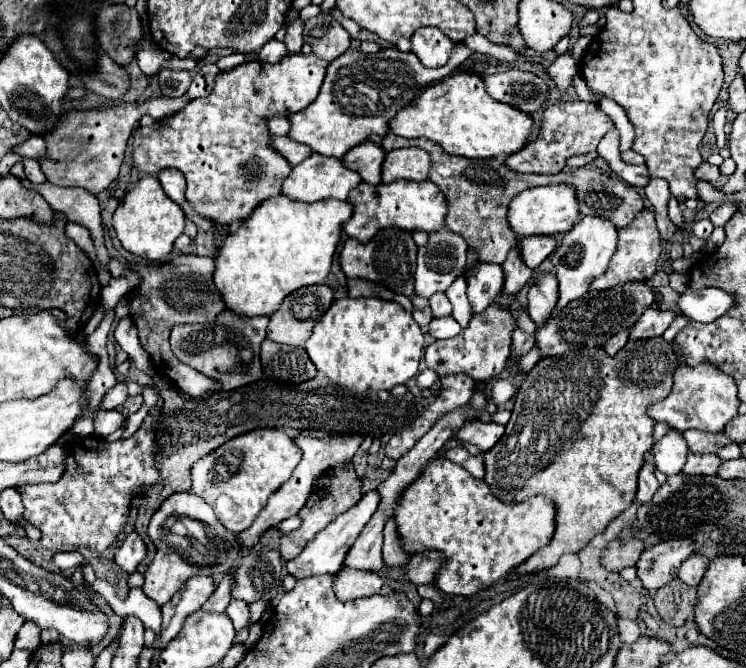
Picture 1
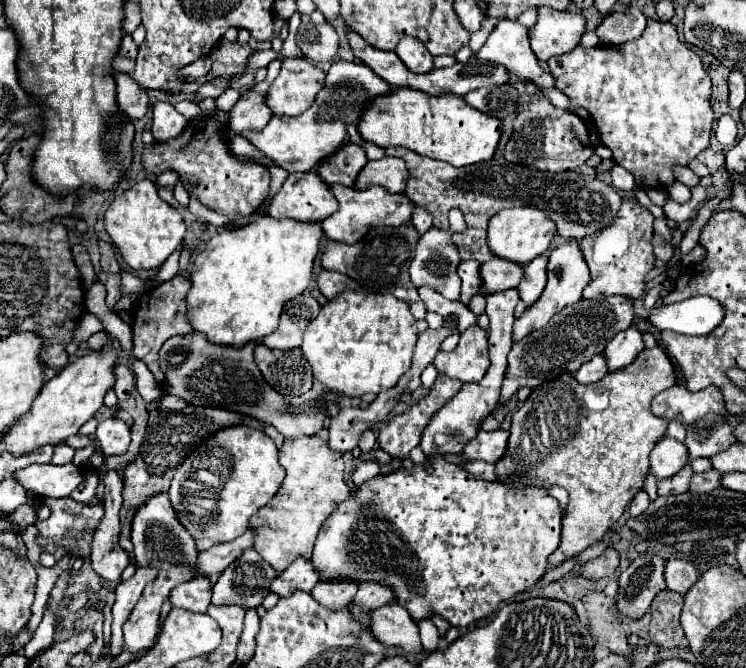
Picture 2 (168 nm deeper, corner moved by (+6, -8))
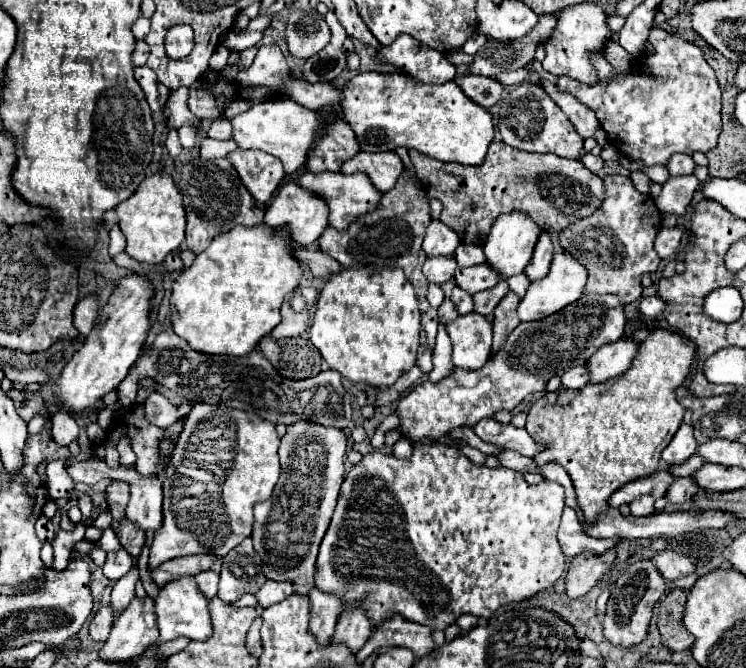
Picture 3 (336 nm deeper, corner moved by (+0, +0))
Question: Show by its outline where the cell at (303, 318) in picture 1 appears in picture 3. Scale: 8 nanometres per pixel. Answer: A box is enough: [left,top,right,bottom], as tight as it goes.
[272,292,318,338]

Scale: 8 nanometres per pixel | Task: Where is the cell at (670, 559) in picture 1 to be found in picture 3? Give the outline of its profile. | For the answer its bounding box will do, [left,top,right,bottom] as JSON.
[602,560,666,646]

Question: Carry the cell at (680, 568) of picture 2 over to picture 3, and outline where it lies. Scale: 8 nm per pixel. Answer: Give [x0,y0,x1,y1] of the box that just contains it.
[652,550,696,582]

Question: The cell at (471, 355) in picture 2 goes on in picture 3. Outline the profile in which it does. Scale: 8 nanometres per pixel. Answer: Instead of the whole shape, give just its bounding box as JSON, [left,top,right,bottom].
[446,312,492,370]

